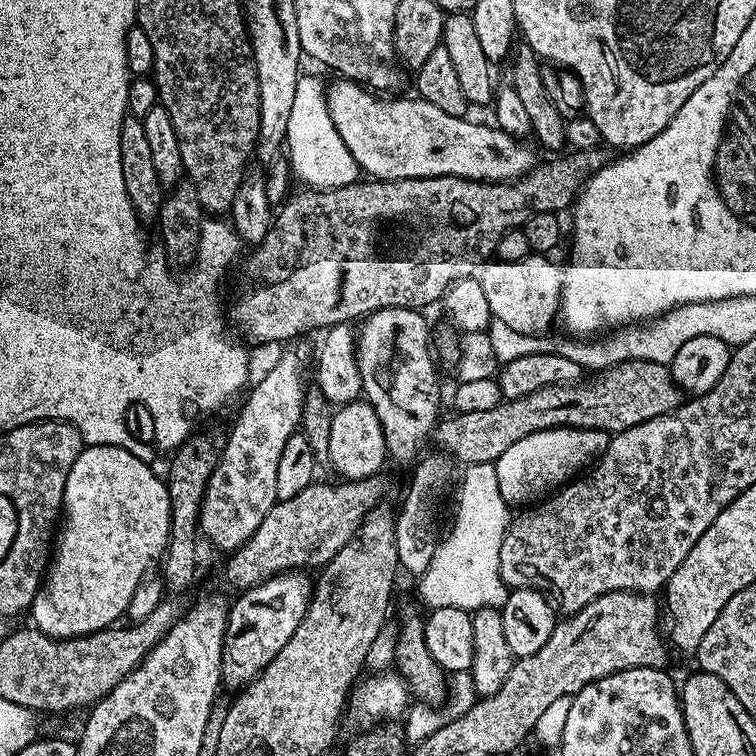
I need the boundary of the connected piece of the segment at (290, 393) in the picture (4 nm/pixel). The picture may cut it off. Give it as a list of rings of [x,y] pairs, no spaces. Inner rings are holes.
[[[296,342],[272,364],[272,369],[265,374],[264,380],[251,385],[247,393],[248,401],[240,412],[240,417],[232,424],[228,432],[228,441],[222,444],[216,468],[205,488],[204,500],[200,506],[199,535],[209,540],[216,548],[227,554],[235,553],[262,526],[266,514],[277,503],[276,487],[278,486],[278,458],[282,458],[282,449],[286,447],[286,438],[297,435],[301,427],[301,416],[304,410],[306,383],[304,375],[310,372],[310,352],[304,342]]]

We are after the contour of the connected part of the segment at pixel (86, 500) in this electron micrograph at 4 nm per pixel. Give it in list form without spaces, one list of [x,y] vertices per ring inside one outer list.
[[[89,444],[81,448],[78,458],[74,458],[74,466],[70,466],[70,474],[66,478],[66,490],[64,491],[64,507],[62,509],[62,523],[58,528],[58,539],[54,544],[54,555],[46,569],[43,584],[36,591],[36,597],[30,609],[31,623],[45,632],[47,636],[70,640],[74,636],[89,636],[91,632],[97,632],[103,628],[111,628],[117,623],[119,616],[123,617],[130,606],[130,600],[138,586],[149,575],[148,567],[159,561],[168,547],[168,536],[171,534],[171,498],[168,493],[167,483],[156,477],[156,472],[140,456],[132,453],[131,447],[119,448],[118,446],[106,446],[105,444]]]

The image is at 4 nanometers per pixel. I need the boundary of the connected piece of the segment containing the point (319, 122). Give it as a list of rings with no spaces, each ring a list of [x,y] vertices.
[[[301,75],[295,91],[294,108],[290,113],[290,122],[286,143],[286,156],[292,160],[292,168],[301,180],[301,185],[311,186],[316,190],[325,188],[344,188],[353,183],[354,165],[350,150],[346,150],[346,142],[338,134],[338,130],[328,112],[326,84],[316,76]]]

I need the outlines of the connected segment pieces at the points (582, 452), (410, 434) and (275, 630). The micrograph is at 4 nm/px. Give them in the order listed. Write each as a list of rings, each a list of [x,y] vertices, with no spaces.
[[[551,428],[526,434],[496,460],[498,490],[510,506],[528,506],[543,501],[565,484],[577,479],[580,471],[591,469],[608,448],[609,433],[581,428]]]
[[[414,308],[369,312],[363,317],[356,337],[362,396],[378,414],[389,459],[398,464],[408,464],[413,459],[414,462],[421,455],[420,450],[427,438],[429,441],[441,415],[440,376],[436,373],[434,348],[428,345],[428,324],[424,315]]]
[[[300,570],[294,572],[281,572],[279,576],[271,576],[266,582],[262,582],[258,586],[249,588],[247,592],[239,593],[239,595],[235,597],[237,600],[234,602],[231,601],[228,610],[228,625],[226,626],[226,634],[224,635],[224,657],[222,658],[222,670],[220,671],[223,683],[227,685],[227,687],[229,684],[229,689],[236,690],[241,686],[251,684],[252,681],[259,676],[261,670],[278,654],[278,650],[282,650],[282,646],[286,646],[286,642],[290,642],[290,638],[294,634],[294,630],[298,630],[298,626],[302,622],[302,618],[308,613],[308,602],[312,599],[312,589],[314,587],[313,581],[311,579],[307,580],[304,576],[307,575]]]

